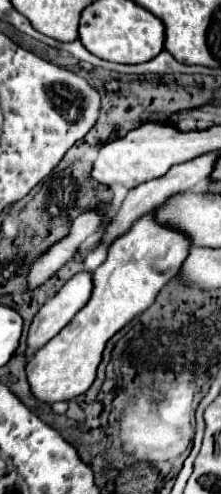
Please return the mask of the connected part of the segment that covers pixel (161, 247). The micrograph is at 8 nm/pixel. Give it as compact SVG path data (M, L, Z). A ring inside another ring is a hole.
M154 213L140 217L126 235L118 237L108 247L106 261L94 271L94 289L92 289L92 297L86 303L86 307L82 307L82 311L78 311L76 317L54 339L50 339L44 347L40 347L28 361L26 375L30 381L32 393L40 401L46 401L46 403L74 399L74 397L82 395L96 379L96 369L100 365L102 351L104 351L108 339L154 303L160 289L180 271L182 263L186 261L186 255L190 253L190 247L192 247L192 243L190 243L190 239L186 239L186 235L182 235L182 231L170 231L170 227L162 227L162 223L158 223Z

